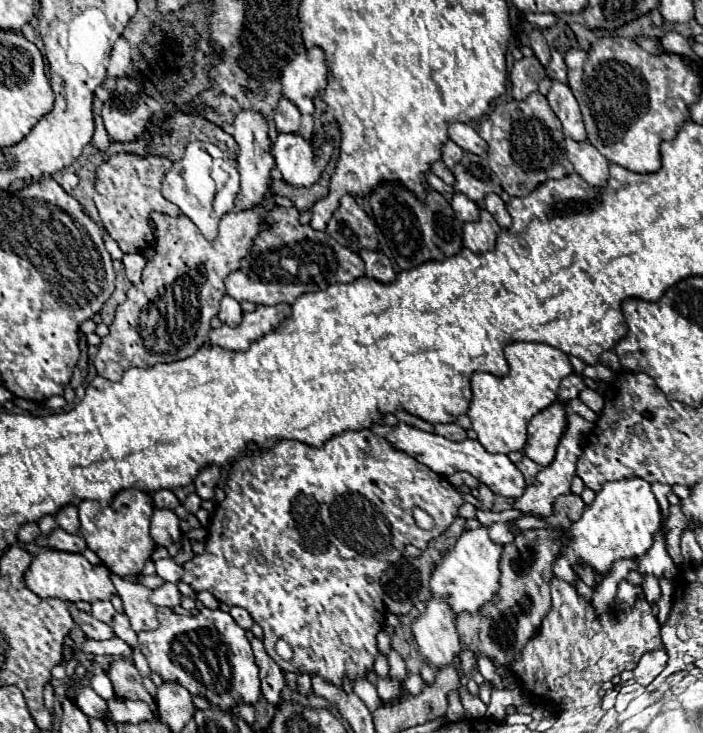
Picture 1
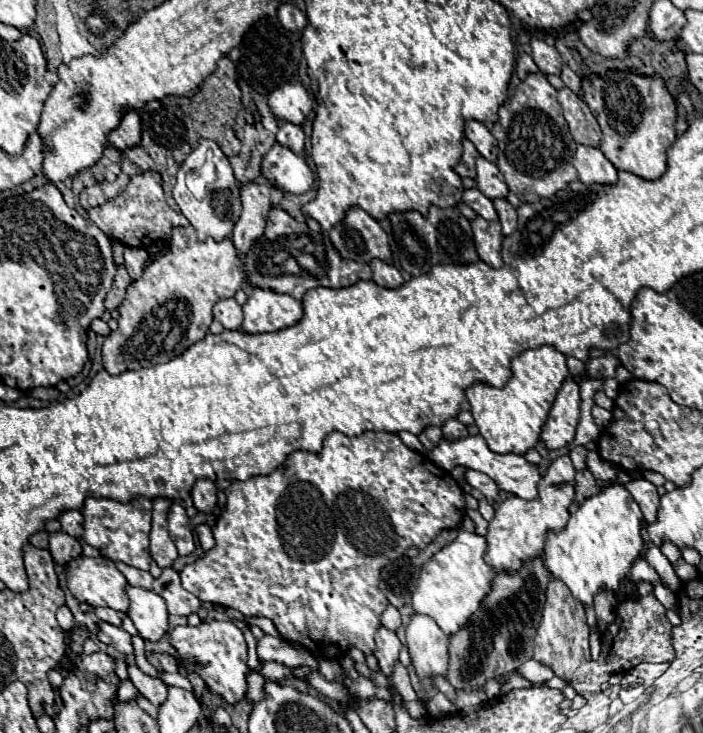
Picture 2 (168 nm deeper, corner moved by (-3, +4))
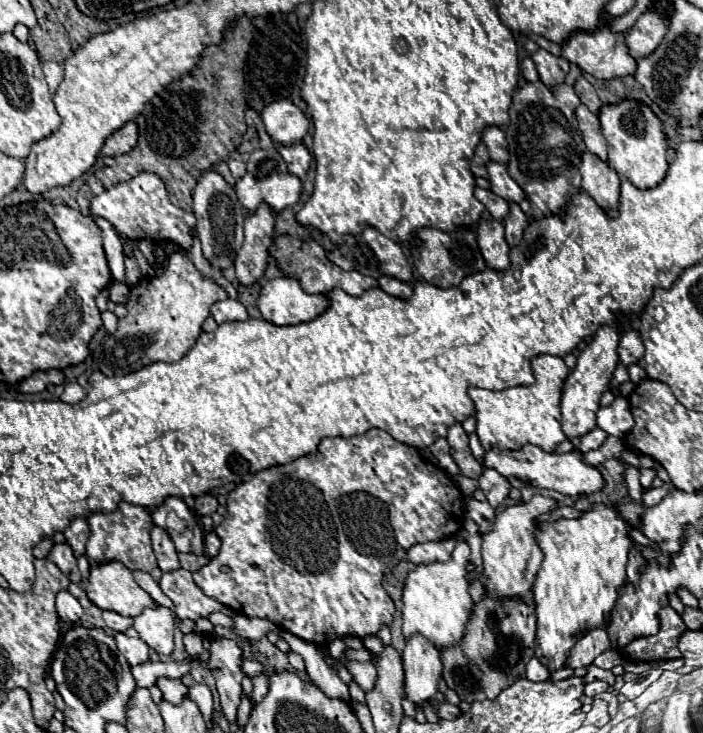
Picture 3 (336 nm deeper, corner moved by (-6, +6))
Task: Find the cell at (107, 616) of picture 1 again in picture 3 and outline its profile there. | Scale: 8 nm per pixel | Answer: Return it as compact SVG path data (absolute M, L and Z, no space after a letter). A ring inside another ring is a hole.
M105 610L105 612L103 612L103 618L105 618L107 628L111 628L111 630L115 630L115 632L125 632L127 628L133 626L133 618L125 618L125 616L117 614L117 612Z

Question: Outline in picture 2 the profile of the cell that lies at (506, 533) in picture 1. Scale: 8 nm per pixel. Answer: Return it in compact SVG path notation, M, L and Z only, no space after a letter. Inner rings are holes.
M568 454L558 456L542 476L538 484L538 498L524 500L518 496L506 498L498 508L496 516L492 518L486 534L488 552L486 562L494 566L494 570L518 570L522 562L536 558L544 552L544 540L550 530L560 530L568 522L568 506L574 500L574 466Z

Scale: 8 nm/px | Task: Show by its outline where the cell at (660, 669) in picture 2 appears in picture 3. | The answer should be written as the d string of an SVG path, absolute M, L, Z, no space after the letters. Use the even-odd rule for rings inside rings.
M665 670L657 682L653 682L641 696L637 696L637 698L633 700L635 706L643 712L649 704L659 702L659 700L671 696L671 694L675 692L675 688L677 688L677 680L679 680L679 674L677 674L677 672Z

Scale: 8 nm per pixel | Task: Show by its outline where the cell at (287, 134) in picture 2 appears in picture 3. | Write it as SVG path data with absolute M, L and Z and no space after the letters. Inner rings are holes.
M297 144L297 146L283 146L279 148L289 172L293 172L293 176L297 176L299 180L305 180L305 174L309 170L309 162L311 162L311 156L307 152L307 148L303 144Z

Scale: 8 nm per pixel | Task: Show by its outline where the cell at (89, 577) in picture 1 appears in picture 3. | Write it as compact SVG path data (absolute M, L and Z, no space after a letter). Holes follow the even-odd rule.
M121 562L91 568L87 596L101 610L113 610L131 618L139 616L143 608L157 608L157 602L135 582L133 572Z

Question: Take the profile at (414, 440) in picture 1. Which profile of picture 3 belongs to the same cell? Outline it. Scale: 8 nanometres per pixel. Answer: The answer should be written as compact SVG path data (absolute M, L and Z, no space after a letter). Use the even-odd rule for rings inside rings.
M527 444L527 446L523 446L523 450L517 450L517 452L493 448L485 454L483 466L485 468L495 468L505 478L517 476L521 480L531 482L537 488L557 490L557 492L567 494L567 496L593 494L593 492L599 492L605 486L601 470L597 466L585 464L581 450L571 450L571 452L565 452L565 454L557 454L557 452L545 452L545 450L541 450L533 444Z

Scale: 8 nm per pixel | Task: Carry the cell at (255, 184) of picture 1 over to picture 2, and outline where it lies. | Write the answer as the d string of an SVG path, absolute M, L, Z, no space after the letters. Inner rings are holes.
M248 182L240 188L242 214L234 224L232 240L238 254L246 254L250 246L264 234L270 210L270 186L264 182Z

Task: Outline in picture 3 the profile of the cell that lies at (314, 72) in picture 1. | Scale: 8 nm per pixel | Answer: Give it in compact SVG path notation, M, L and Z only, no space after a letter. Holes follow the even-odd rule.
M277 100L269 104L263 110L261 118L267 134L271 136L277 148L301 144L309 128L307 118L291 100Z

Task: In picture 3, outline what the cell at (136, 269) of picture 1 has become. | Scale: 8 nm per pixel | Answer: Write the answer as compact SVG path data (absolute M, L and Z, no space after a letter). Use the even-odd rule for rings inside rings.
M125 256L125 284L127 286L135 286L141 278L141 272L139 272L139 266L135 260L131 260L129 256Z

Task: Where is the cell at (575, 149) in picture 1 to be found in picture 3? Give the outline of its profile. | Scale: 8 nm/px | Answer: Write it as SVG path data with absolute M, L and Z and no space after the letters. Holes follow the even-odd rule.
M591 152L581 158L581 190L585 190L609 218L619 214L619 176L617 172Z

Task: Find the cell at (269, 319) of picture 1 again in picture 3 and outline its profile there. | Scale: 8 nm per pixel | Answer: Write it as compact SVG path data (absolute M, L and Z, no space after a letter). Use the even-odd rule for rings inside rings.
M275 278L261 288L257 306L265 320L285 326L317 318L329 308L329 298L325 294L307 294L295 278Z

